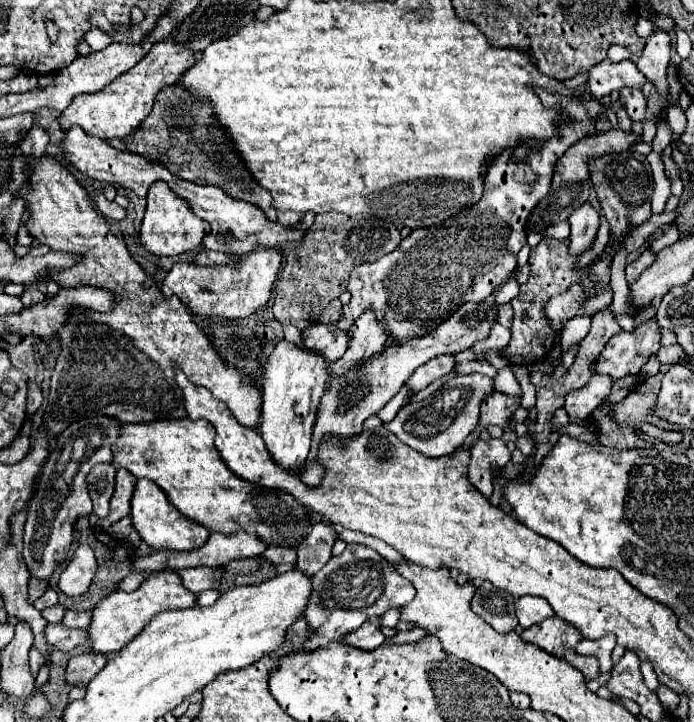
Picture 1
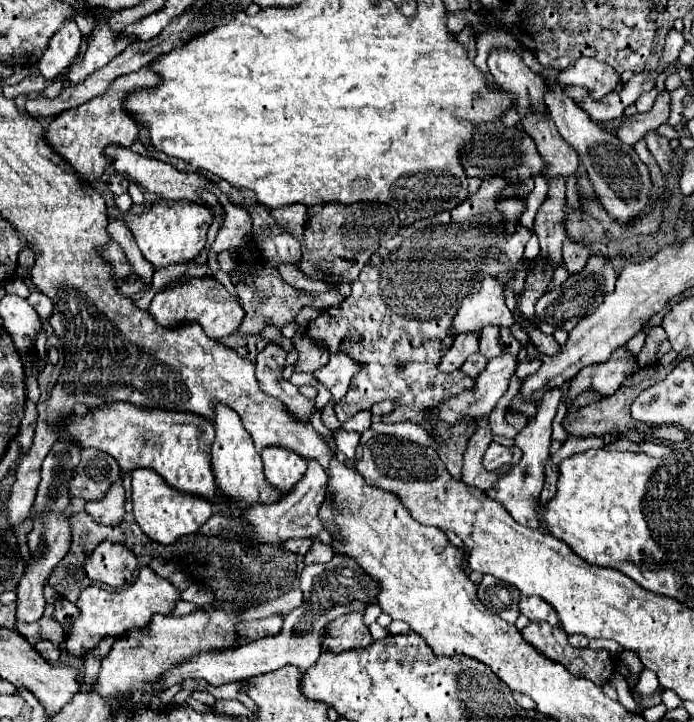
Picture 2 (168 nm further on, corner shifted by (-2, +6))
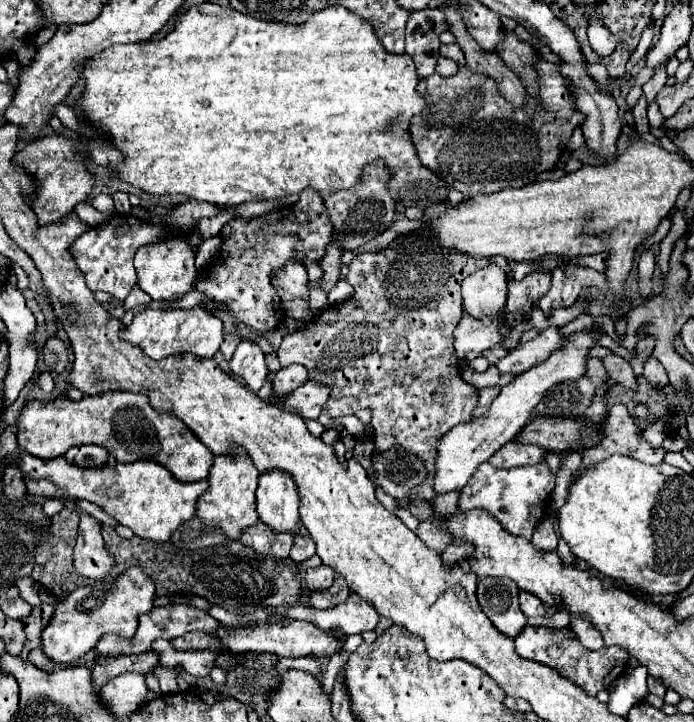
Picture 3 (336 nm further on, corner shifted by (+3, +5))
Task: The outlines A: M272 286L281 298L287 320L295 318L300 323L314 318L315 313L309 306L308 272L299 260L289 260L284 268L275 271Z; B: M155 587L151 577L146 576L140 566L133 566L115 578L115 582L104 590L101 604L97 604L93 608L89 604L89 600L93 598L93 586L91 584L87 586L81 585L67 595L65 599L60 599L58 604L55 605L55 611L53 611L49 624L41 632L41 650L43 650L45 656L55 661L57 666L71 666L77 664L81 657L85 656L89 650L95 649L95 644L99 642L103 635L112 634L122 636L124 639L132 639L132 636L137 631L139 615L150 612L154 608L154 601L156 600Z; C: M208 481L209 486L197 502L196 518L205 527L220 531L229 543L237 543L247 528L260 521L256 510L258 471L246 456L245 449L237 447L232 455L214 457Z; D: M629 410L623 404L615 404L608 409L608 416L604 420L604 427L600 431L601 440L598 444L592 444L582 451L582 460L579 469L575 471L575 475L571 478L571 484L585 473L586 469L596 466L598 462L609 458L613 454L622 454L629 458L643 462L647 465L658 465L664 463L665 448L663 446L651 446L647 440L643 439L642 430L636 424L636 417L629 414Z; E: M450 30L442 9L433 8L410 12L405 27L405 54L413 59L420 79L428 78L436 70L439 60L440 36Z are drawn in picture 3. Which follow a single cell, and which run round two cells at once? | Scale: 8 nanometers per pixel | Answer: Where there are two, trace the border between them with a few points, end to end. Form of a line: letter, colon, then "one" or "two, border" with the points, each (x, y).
A: one
B: one
C: one
D: one
E: one

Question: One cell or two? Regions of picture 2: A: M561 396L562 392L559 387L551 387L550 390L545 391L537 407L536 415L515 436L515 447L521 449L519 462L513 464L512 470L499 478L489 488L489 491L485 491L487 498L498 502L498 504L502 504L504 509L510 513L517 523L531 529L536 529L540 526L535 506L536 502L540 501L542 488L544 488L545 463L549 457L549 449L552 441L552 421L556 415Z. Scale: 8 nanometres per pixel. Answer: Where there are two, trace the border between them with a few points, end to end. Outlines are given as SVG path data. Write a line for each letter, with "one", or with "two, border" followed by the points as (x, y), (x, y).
A: one

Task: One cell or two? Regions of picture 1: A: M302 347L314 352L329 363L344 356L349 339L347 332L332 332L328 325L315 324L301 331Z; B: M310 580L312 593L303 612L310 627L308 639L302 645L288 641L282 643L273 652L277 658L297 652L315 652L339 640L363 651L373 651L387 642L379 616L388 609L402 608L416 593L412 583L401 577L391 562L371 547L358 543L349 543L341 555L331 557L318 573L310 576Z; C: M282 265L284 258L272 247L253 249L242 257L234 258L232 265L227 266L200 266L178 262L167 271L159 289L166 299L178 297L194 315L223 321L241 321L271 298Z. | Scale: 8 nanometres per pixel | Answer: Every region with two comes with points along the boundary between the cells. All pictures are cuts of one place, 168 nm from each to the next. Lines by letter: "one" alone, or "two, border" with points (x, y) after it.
A: one
B: two, border (378, 616), (371, 616), (357, 628), (348, 632), (342, 639)
C: one

